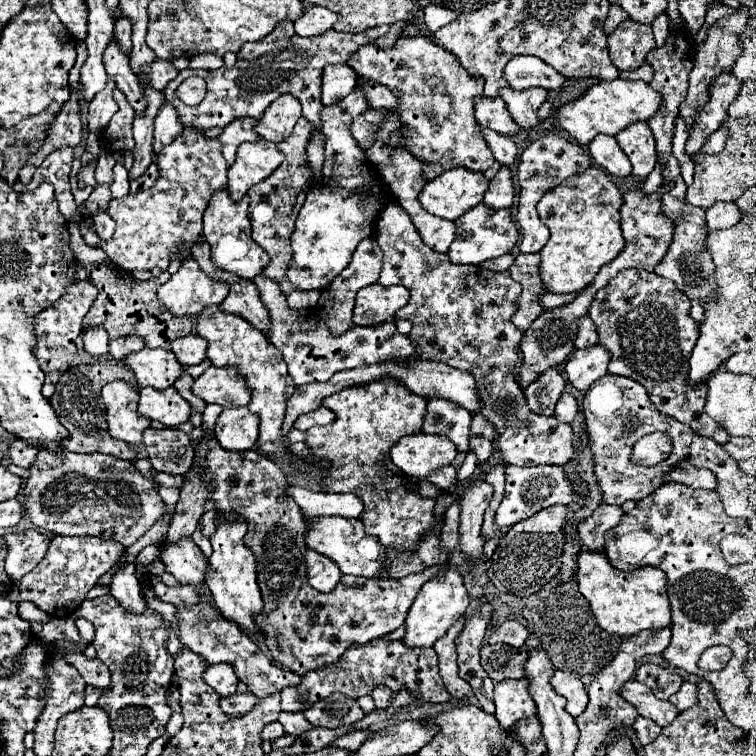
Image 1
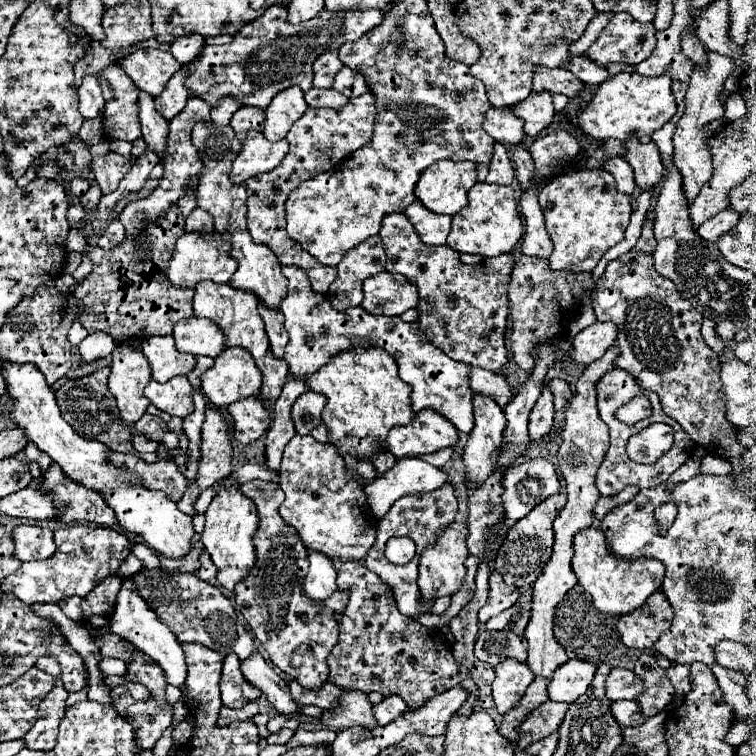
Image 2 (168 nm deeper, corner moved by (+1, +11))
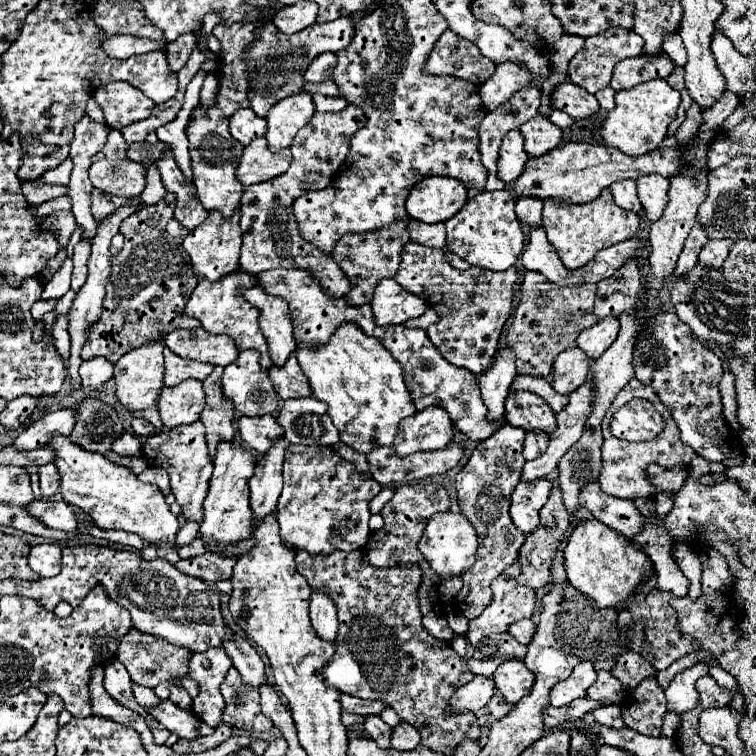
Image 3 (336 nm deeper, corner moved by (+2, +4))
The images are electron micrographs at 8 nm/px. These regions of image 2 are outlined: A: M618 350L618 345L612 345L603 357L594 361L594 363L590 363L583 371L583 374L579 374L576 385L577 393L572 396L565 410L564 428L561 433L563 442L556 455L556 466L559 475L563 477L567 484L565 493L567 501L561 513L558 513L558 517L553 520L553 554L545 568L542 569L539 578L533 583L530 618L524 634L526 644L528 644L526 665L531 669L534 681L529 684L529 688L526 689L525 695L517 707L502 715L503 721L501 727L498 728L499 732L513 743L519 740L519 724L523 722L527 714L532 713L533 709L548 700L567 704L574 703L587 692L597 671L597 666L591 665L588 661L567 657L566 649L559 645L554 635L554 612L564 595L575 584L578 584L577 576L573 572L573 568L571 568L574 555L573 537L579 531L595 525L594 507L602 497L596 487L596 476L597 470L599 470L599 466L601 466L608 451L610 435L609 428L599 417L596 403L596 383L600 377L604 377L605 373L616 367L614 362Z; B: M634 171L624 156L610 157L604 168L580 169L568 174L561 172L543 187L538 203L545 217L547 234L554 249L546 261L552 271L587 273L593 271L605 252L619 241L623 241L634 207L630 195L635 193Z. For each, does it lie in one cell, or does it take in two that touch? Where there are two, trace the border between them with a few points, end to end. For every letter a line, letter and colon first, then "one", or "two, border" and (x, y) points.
A: two, border (568, 658), (551, 675), (547, 685), (547, 696), (549, 699)
B: two, border (604, 167), (613, 177), (615, 186), (629, 196)

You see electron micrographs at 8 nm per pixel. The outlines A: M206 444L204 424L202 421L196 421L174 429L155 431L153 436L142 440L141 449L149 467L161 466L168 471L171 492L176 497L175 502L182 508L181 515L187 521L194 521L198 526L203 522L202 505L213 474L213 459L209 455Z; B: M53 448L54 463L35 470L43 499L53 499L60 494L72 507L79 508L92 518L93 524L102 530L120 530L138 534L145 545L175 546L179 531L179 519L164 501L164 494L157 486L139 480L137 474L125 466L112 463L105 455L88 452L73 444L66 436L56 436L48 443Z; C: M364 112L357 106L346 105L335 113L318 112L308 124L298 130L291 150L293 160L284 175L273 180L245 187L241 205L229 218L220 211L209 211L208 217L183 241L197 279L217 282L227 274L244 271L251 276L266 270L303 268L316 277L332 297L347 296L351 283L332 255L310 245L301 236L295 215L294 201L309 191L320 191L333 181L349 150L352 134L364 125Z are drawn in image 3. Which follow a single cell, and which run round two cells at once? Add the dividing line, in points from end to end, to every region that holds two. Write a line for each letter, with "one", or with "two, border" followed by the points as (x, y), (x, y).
A: one
B: two, border (54, 463), (60, 477), (59, 492)
C: two, border (240, 206), (238, 223), (242, 232), (238, 259), (238, 267), (240, 269)

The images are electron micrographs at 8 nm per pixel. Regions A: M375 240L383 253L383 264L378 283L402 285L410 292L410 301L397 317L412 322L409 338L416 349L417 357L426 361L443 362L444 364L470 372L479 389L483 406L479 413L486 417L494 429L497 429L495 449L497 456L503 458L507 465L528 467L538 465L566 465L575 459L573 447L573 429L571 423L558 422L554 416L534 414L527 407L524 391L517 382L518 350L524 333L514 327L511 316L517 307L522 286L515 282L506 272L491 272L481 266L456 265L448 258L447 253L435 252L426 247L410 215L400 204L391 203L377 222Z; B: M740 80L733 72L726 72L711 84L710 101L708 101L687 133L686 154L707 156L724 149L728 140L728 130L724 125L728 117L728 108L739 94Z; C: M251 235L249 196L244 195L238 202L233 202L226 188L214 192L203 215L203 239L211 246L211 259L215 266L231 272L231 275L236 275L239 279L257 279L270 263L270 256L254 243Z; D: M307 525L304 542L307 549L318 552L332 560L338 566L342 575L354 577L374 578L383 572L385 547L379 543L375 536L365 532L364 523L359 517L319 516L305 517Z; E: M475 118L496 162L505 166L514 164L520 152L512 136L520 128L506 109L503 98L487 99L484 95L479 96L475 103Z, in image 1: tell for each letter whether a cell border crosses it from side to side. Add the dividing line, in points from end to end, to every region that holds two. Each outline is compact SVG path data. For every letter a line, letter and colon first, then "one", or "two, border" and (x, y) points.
A: one
B: two, border (723, 123), (707, 138), (698, 151), (699, 153)
C: one
D: one
E: two, border (481, 127), (487, 127), (501, 135), (511, 137)

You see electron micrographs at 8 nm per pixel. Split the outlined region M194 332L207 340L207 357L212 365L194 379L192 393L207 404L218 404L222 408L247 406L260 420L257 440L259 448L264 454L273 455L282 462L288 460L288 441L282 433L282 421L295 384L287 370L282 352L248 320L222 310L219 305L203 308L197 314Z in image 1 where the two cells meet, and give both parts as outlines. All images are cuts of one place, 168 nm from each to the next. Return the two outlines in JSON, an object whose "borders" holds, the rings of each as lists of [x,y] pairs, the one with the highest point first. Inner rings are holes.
{"borders":[[[[213,305],[202,309],[194,322],[194,332],[207,340],[207,357],[212,366],[235,366],[240,375],[246,379],[251,390],[251,399],[247,405],[250,412],[260,420],[257,445],[266,455],[273,455],[282,462],[288,460],[288,441],[282,433],[282,421],[286,405],[295,390],[294,381],[287,370],[282,352],[275,348],[268,337],[252,326],[248,320],[222,310]]],[[[210,365],[200,377],[194,379],[192,393],[207,404],[218,404],[222,408],[244,407],[251,399],[248,383],[235,366]]]]}

